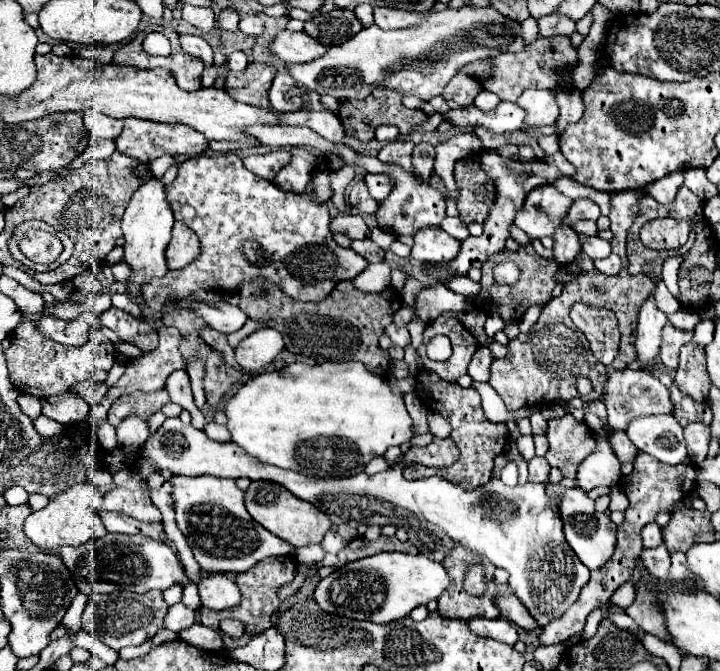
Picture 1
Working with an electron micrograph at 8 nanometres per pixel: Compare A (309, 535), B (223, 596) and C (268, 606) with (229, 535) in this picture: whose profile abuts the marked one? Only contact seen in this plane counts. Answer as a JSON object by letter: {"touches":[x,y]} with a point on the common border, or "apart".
{"A":{"touches":[263,526]},"B":{"touches":[216,572]},"C":{"touches":[262,559]}}

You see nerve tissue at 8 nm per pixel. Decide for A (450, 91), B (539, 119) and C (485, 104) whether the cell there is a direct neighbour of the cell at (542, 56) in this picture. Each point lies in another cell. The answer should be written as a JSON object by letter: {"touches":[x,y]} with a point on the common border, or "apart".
{"A":{"touches":[473,77]},"B":{"touches":[533,88]},"C":{"touches":[492,92]}}

